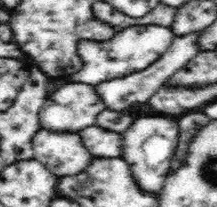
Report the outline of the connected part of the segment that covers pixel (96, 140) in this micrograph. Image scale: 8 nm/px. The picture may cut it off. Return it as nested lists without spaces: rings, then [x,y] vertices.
[[[88,126],[84,130],[80,130],[82,136],[82,144],[88,148],[88,152],[92,156],[98,158],[118,158],[122,152],[120,146],[120,134],[104,130],[100,126]]]

